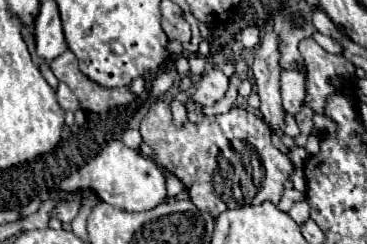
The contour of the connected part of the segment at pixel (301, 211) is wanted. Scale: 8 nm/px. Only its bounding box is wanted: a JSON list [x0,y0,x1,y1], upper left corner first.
[289,201,309,225]

